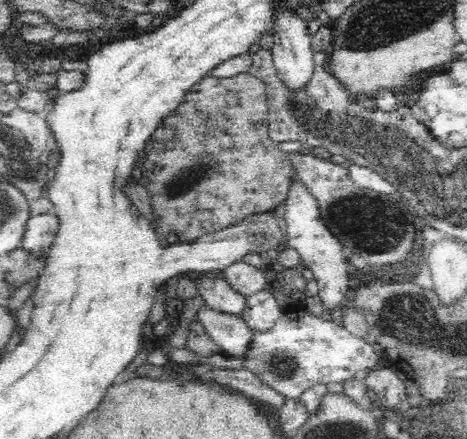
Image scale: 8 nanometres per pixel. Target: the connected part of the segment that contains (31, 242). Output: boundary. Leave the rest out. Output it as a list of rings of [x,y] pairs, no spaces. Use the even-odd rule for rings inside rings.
[[[54,210],[29,217],[18,246],[32,252],[50,248],[56,242],[59,227],[60,218]]]

